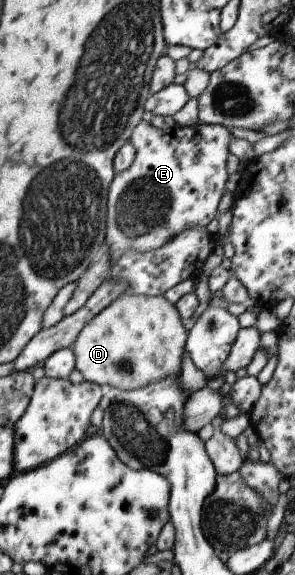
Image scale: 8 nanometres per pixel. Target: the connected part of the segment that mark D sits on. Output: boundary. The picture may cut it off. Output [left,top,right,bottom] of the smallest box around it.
[73,292,187,391]

